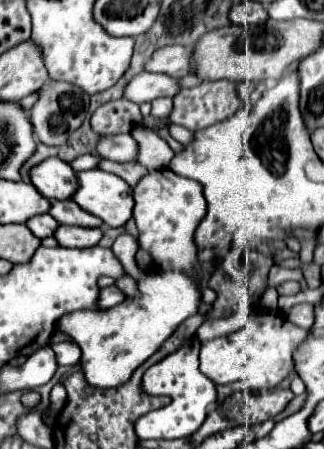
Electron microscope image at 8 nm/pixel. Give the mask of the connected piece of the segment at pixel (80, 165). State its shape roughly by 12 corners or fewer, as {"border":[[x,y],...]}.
{"border":[[80,155],[72,161],[74,171],[94,169],[100,155]]}

